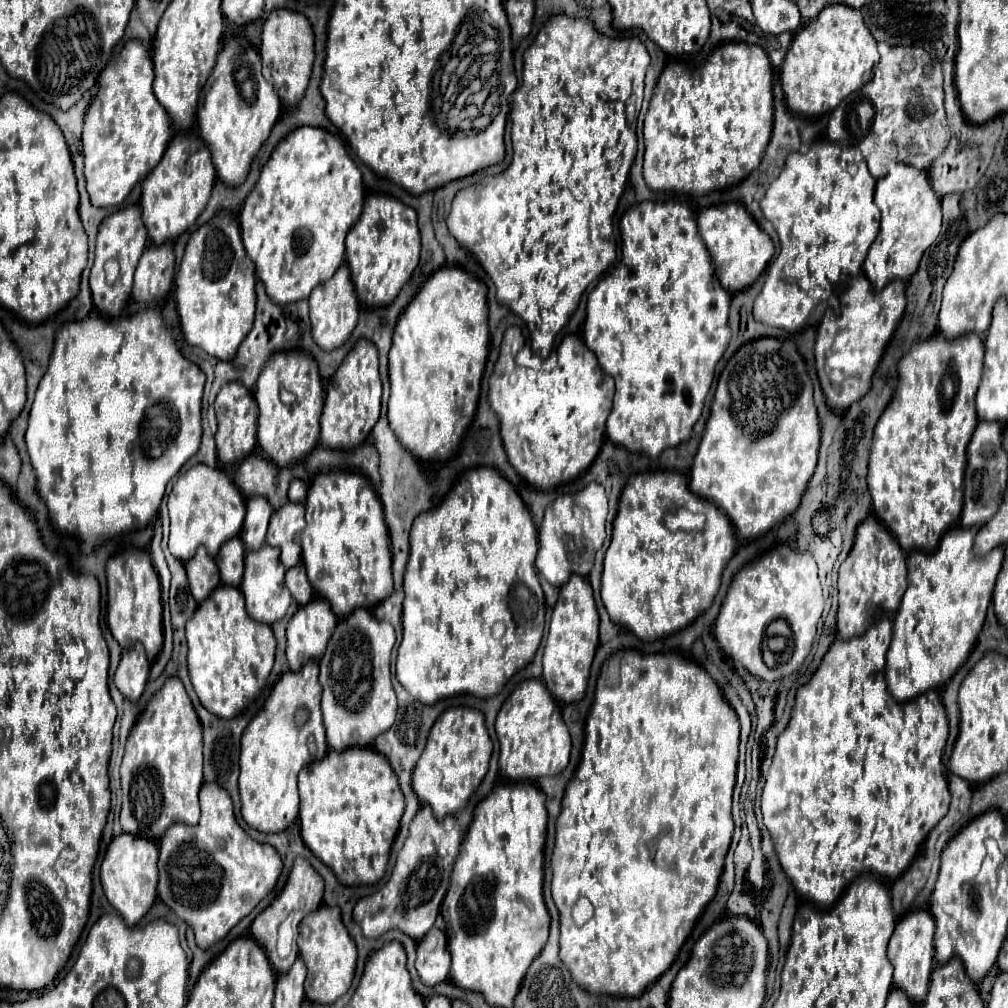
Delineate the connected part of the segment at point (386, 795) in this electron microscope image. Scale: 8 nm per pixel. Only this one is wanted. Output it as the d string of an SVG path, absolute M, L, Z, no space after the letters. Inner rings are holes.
M360 747L342 753L328 751L324 759L300 771L298 791L300 833L310 851L328 865L344 885L380 881L404 813L404 797L386 757Z

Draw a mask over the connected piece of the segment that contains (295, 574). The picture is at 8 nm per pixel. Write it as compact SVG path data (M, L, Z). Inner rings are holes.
M298 563L286 571L286 587L290 589L290 593L298 605L306 605L312 599L312 585L306 577L306 567L302 563Z

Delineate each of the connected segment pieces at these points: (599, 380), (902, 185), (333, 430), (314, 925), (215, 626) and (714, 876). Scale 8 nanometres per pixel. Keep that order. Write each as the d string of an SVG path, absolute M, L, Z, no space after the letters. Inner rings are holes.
M518 327L506 329L500 357L488 383L488 403L500 421L502 443L510 465L530 485L548 489L578 477L592 465L612 409L614 379L598 369L594 353L586 349L578 335L566 335L562 339L558 345L558 367L554 371L518 367L516 355L522 347L522 331Z
M894 163L888 173L878 179L874 201L882 213L880 235L872 243L864 261L864 274L876 289L886 287L894 279L908 281L924 255L924 251L936 241L942 227L940 197L932 189L926 171L914 169L904 163Z
M360 339L328 381L324 411L320 419L322 423L320 443L332 449L358 447L378 421L380 399L382 399L382 383L378 375L378 349L372 341Z
M320 905L320 909L312 911L308 917L302 920L299 931L297 939L299 957L302 957L302 961L308 969L308 979L304 985L306 999L312 1003L330 1005L336 999L340 999L352 985L356 957L358 957L356 945L350 939L346 927L342 925L340 909L336 909L336 907Z
M218 585L186 623L188 671L200 703L216 717L234 717L264 687L272 665L276 641L270 625L248 617L242 591L232 585Z
M618 651L602 667L602 673L598 677L598 701L594 701L590 707L584 735L586 739L580 765L574 773L574 779L566 785L562 797L562 811L556 821L556 843L550 863L552 897L556 897L556 907L560 911L560 957L582 989L590 993L620 993L622 997L640 997L640 993L644 993L648 985L652 985L654 979L666 973L666 969L672 965L696 919L716 893L724 869L724 859L734 835L730 809L732 789L736 783L740 723L734 709L730 709L730 705L724 701L722 691L718 689L714 679L692 659L676 653L646 655L640 651ZM580 897L586 897L594 907L594 917L584 927L576 927L572 921L572 907Z

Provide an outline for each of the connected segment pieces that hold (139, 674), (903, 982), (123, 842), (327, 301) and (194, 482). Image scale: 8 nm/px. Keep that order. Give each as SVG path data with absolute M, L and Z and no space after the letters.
M136 645L122 653L122 661L116 669L114 683L126 699L138 701L138 697L144 691L148 673L150 673L150 661L148 661L142 645Z
M920 909L920 911L912 911L904 915L898 921L888 943L888 959L894 965L894 985L902 989L910 997L910 1001L914 1001L916 1005L922 1003L926 997L930 973L934 967L932 937L934 937L934 917L928 911Z
M122 833L112 839L106 849L102 867L100 867L100 881L104 887L104 895L110 905L120 913L126 925L136 925L146 911L156 901L156 883L158 883L158 847L154 841L144 837L134 837L130 833Z
M346 263L338 267L338 273L326 283L314 289L310 295L310 323L312 323L312 337L318 343L322 351L332 351L338 349L348 335L352 333L356 321L358 321L358 297L354 293L354 285L350 281L350 269Z
M200 463L188 469L176 481L168 497L168 511L170 511L170 539L168 539L170 553L180 561L188 561L190 557L194 557L200 545L206 547L206 551L214 557L224 541L236 537L246 515L246 505L244 495L224 471Z

